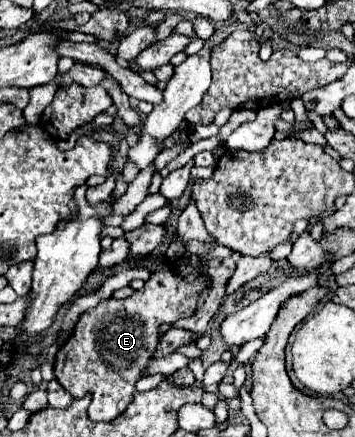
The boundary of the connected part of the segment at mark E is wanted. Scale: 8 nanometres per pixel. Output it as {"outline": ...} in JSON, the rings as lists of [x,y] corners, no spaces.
{"outline":[[[165,261],[163,265],[157,267],[155,273],[151,273],[151,277],[145,281],[145,287],[135,291],[131,297],[127,297],[127,299],[109,297],[109,299],[99,301],[99,305],[95,309],[89,309],[79,317],[75,331],[59,347],[59,351],[55,355],[55,379],[75,399],[79,399],[87,393],[93,395],[91,405],[89,405],[89,417],[93,421],[111,421],[127,409],[127,403],[131,403],[133,393],[135,393],[135,381],[141,377],[143,367],[153,357],[153,351],[157,347],[159,325],[161,323],[173,323],[175,319],[191,317],[197,311],[197,299],[199,299],[201,291],[211,285],[211,277],[207,277],[207,281],[201,279],[201,275],[203,275],[201,265],[199,265],[199,275],[193,283],[187,283],[185,279],[181,279],[175,273],[177,273],[175,265]]]}

